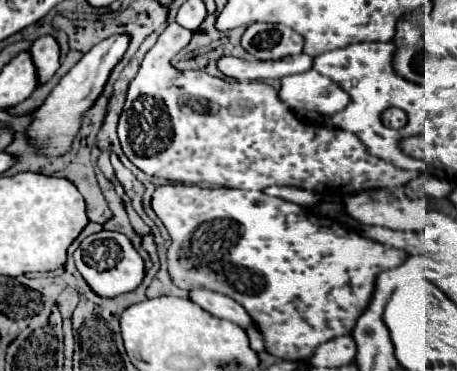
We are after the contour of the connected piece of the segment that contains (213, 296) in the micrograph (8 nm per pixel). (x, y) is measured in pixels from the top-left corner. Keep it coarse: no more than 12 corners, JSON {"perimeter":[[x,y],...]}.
{"perimeter":[[193,289],[189,297],[211,315],[243,329],[253,323],[231,297],[211,289]]}

